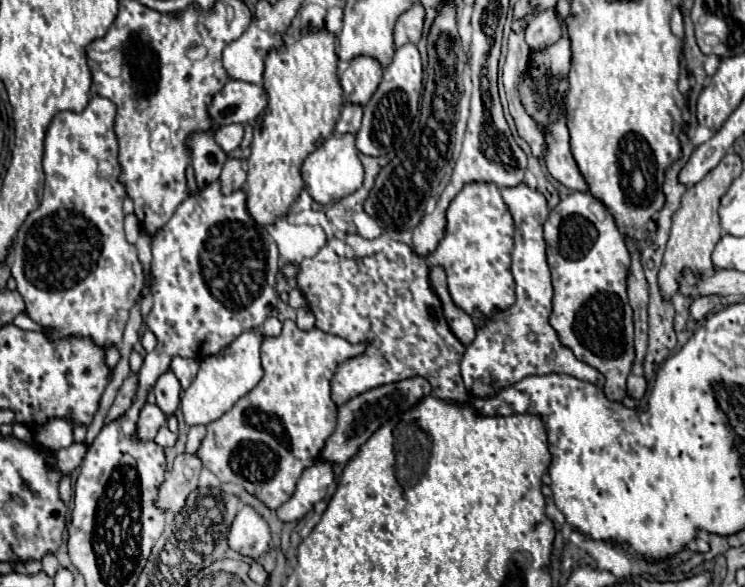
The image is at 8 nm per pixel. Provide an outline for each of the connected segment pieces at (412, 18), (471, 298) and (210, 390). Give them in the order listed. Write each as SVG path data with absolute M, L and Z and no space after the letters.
M415 3L407 13L403 13L395 25L395 47L403 47L405 43L419 43L423 35L425 9L421 3Z
M467 183L447 207L445 219L445 235L427 261L445 269L453 303L471 319L487 319L491 317L491 309L507 311L515 303L511 275L515 227L509 207L499 195L499 187L495 183Z
M247 331L239 335L223 353L203 357L199 363L199 373L195 381L183 391L181 397L181 411L187 425L207 425L215 419L219 419L243 393L249 393L263 377L263 367L259 359L259 347L261 347L263 335L255 331Z

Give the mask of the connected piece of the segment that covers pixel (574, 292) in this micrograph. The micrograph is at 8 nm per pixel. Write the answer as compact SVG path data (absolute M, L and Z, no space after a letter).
M575 191L571 195L567 195L565 199L559 201L559 205L551 211L547 223L545 223L545 241L547 241L547 263L549 263L549 269L551 269L551 281L553 281L553 311L551 311L551 317L549 317L549 323L551 327L557 331L557 337L561 341L563 347L569 347L575 357L579 361L585 361L587 365L595 367L599 373L605 375L605 397L609 401L623 401L625 399L625 381L633 369L633 359L635 359L635 347L633 347L633 311L631 311L631 305L627 301L627 277L629 277L629 267L631 267L631 257L629 257L629 249L623 241L623 235L619 233L613 217L607 213L607 207L601 203L601 201L595 201L595 197L591 197L589 193L581 193L581 191Z

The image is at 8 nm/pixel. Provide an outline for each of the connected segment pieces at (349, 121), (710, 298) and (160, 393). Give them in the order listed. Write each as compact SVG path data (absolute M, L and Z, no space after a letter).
M347 103L341 111L341 117L337 121L335 133L357 133L359 125L361 125L361 117L363 117L363 105L357 103Z
M705 295L705 297L697 297L691 305L691 317L695 321L707 317L707 313L711 313L717 305L721 303L721 297L719 295Z
M173 371L163 373L163 377L159 377L159 381L155 383L155 397L157 397L157 405L165 411L165 413L175 413L180 405L180 394L182 388L179 379L173 375Z

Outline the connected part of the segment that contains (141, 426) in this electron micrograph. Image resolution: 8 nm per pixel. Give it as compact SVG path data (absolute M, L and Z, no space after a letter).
M147 403L143 407L143 411L139 415L139 423L137 423L137 435L139 435L139 439L151 441L157 435L157 431L159 431L161 425L165 425L165 413L157 405Z

